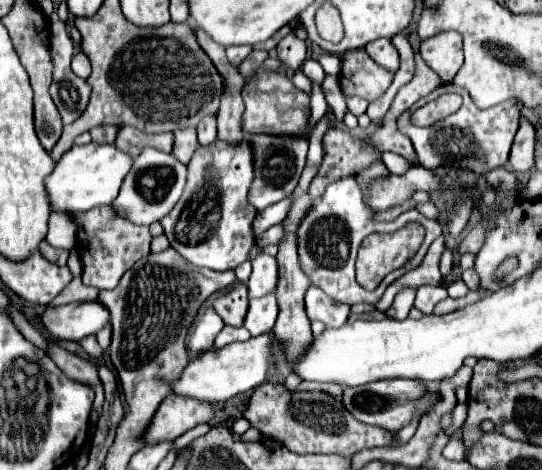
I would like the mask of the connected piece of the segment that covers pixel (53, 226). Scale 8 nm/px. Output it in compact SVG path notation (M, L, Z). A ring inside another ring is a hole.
M51 213L49 217L49 233L47 241L59 249L71 251L75 247L75 235L77 235L77 223L67 213Z

